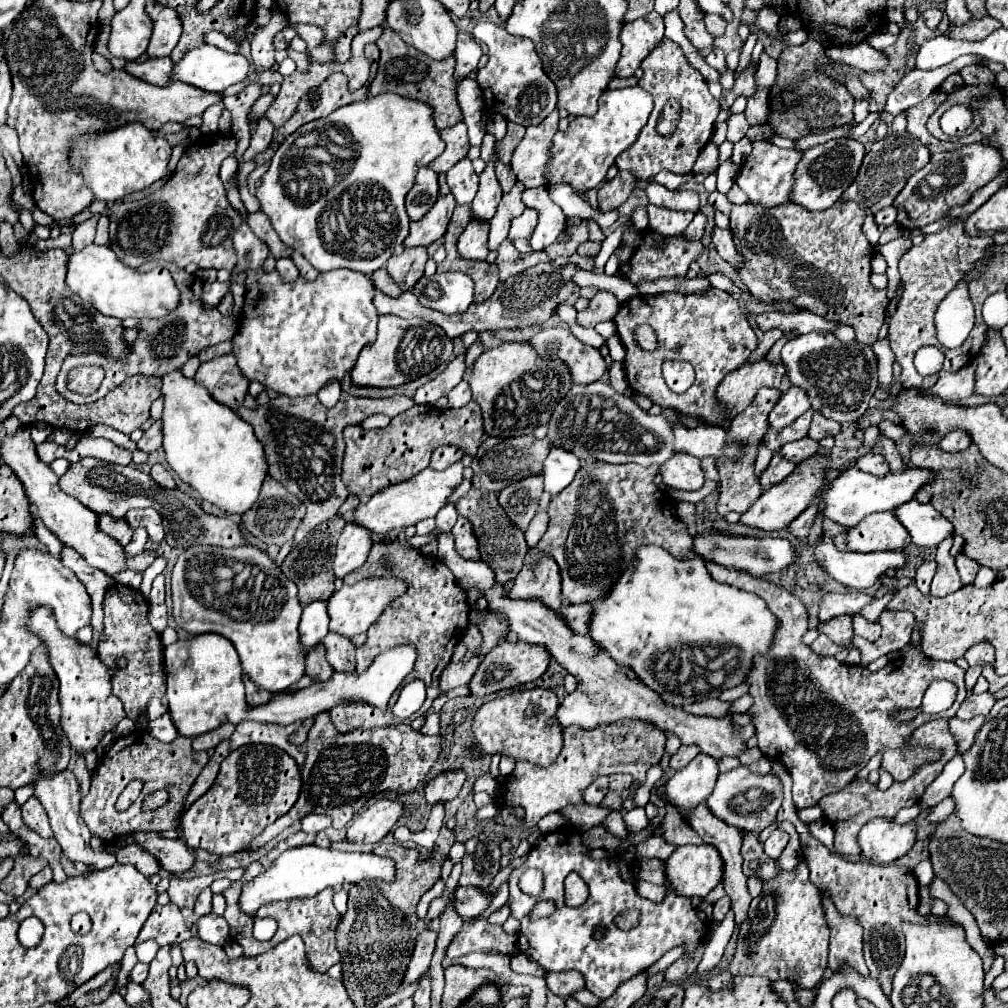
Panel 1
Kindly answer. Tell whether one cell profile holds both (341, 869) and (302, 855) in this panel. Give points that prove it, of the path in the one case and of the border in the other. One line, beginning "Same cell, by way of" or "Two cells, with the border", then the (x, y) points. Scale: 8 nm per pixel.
Same cell, by way of (322, 862)

